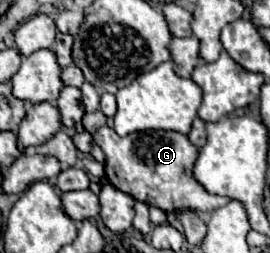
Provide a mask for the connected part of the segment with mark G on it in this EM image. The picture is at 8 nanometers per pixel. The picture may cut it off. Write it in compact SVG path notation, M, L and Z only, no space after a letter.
M102 126L94 132L94 142L106 154L106 174L112 184L148 206L158 206L164 212L214 212L216 208L230 202L226 196L208 194L208 190L204 190L204 186L192 178L192 166L198 158L198 148L188 142L186 134L174 130L144 130L120 138L110 126Z

